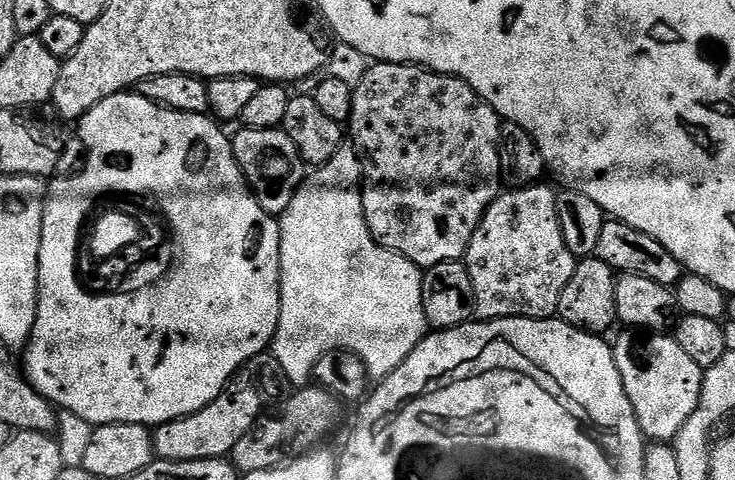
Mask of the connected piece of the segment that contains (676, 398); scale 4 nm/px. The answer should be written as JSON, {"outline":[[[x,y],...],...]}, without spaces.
{"outline":[[[648,334],[643,338],[645,340],[635,340],[632,336],[620,336],[614,340],[618,374],[622,374],[622,386],[626,390],[626,398],[630,398],[630,406],[634,406],[640,431],[649,441],[672,442],[682,430],[682,426],[686,426],[690,414],[694,414],[698,406],[704,385],[705,369],[700,368],[698,362],[693,362],[682,350],[682,346],[678,346],[675,335]]]}

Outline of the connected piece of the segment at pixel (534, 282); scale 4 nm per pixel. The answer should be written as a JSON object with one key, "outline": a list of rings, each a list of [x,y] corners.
{"outline":[[[541,182],[530,184],[527,188],[501,191],[496,201],[485,210],[482,222],[478,222],[474,238],[470,238],[470,246],[462,263],[470,274],[470,282],[474,282],[476,316],[481,321],[506,318],[547,320],[559,313],[562,290],[566,290],[566,282],[574,278],[578,257],[570,254],[566,238],[562,238],[562,225],[558,222],[556,205],[557,189],[547,188],[546,185]]]}

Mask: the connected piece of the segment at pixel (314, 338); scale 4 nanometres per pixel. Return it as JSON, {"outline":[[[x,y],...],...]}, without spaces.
{"outline":[[[341,146],[338,154],[334,154],[334,158],[330,158],[330,162],[319,165],[315,169],[316,172],[307,177],[304,183],[294,194],[294,202],[290,202],[290,206],[285,210],[283,216],[279,217],[280,221],[280,321],[278,322],[278,330],[276,336],[272,339],[270,352],[276,355],[276,360],[280,363],[280,368],[284,371],[284,376],[290,383],[296,384],[292,386],[304,386],[309,383],[312,376],[312,366],[318,358],[322,358],[322,354],[333,352],[339,348],[347,348],[348,351],[358,354],[358,358],[362,358],[362,362],[368,367],[368,381],[371,385],[378,385],[385,380],[394,370],[398,370],[398,366],[402,366],[402,362],[406,362],[406,358],[414,351],[425,336],[429,335],[430,325],[424,307],[422,306],[422,282],[424,281],[424,272],[414,262],[410,262],[406,258],[402,258],[402,254],[391,252],[389,248],[383,248],[370,234],[370,230],[366,226],[366,218],[364,217],[364,207],[362,206],[361,184],[362,177],[360,174],[360,159],[356,156],[355,148],[351,146]]]}

